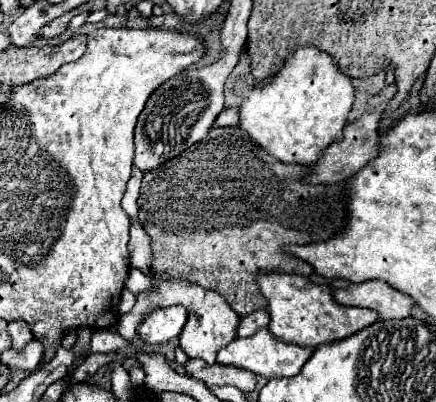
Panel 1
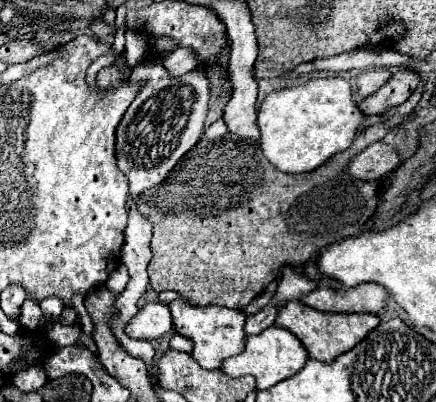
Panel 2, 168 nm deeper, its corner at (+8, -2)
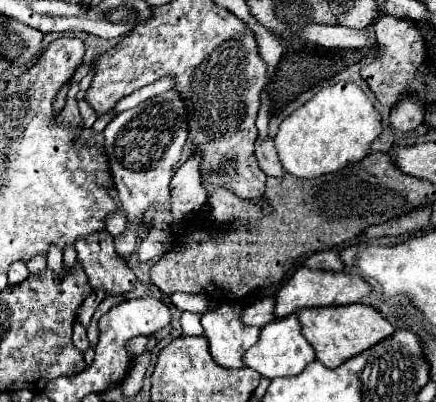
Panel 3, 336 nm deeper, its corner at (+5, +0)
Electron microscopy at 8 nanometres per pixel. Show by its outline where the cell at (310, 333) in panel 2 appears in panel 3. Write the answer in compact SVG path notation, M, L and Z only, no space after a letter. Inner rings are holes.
M347 304L347 306L329 306L329 308L303 308L295 312L301 320L303 334L313 346L317 360L327 368L337 368L345 360L353 358L389 338L395 332L395 326L383 318L383 314L369 304Z

